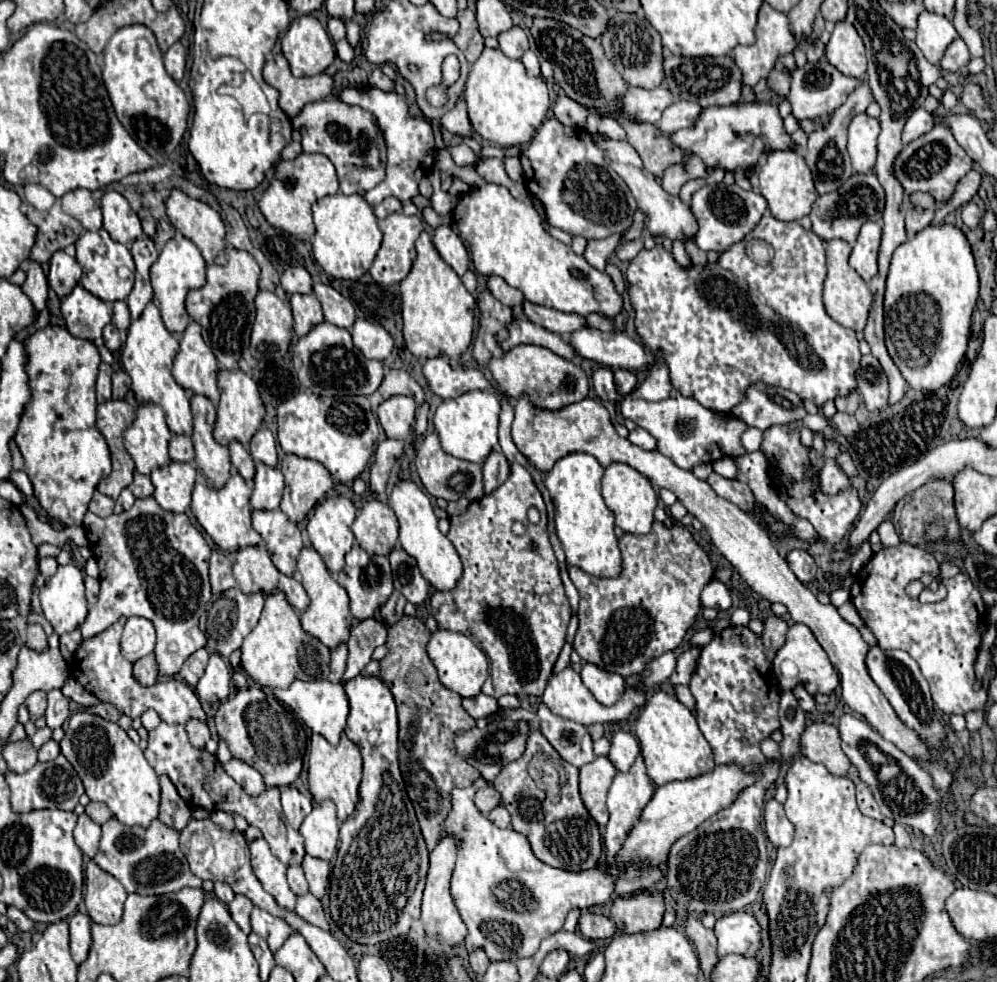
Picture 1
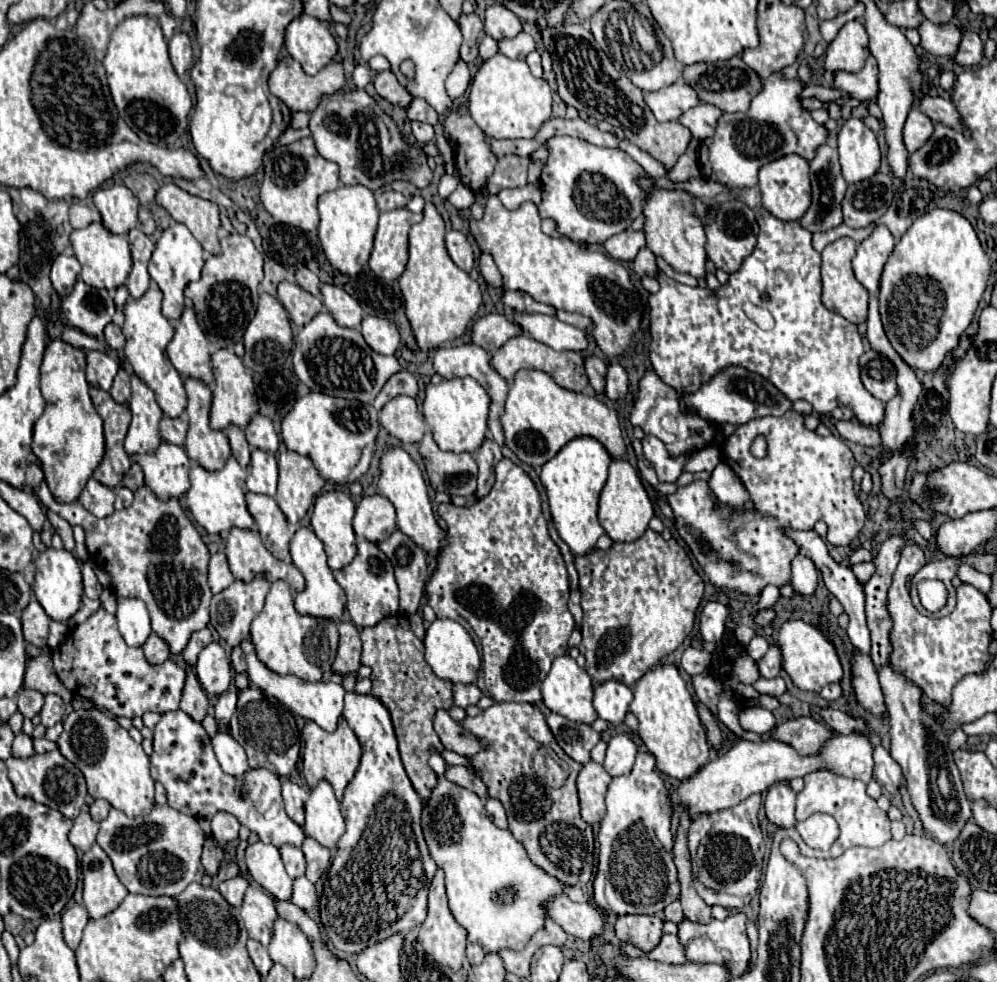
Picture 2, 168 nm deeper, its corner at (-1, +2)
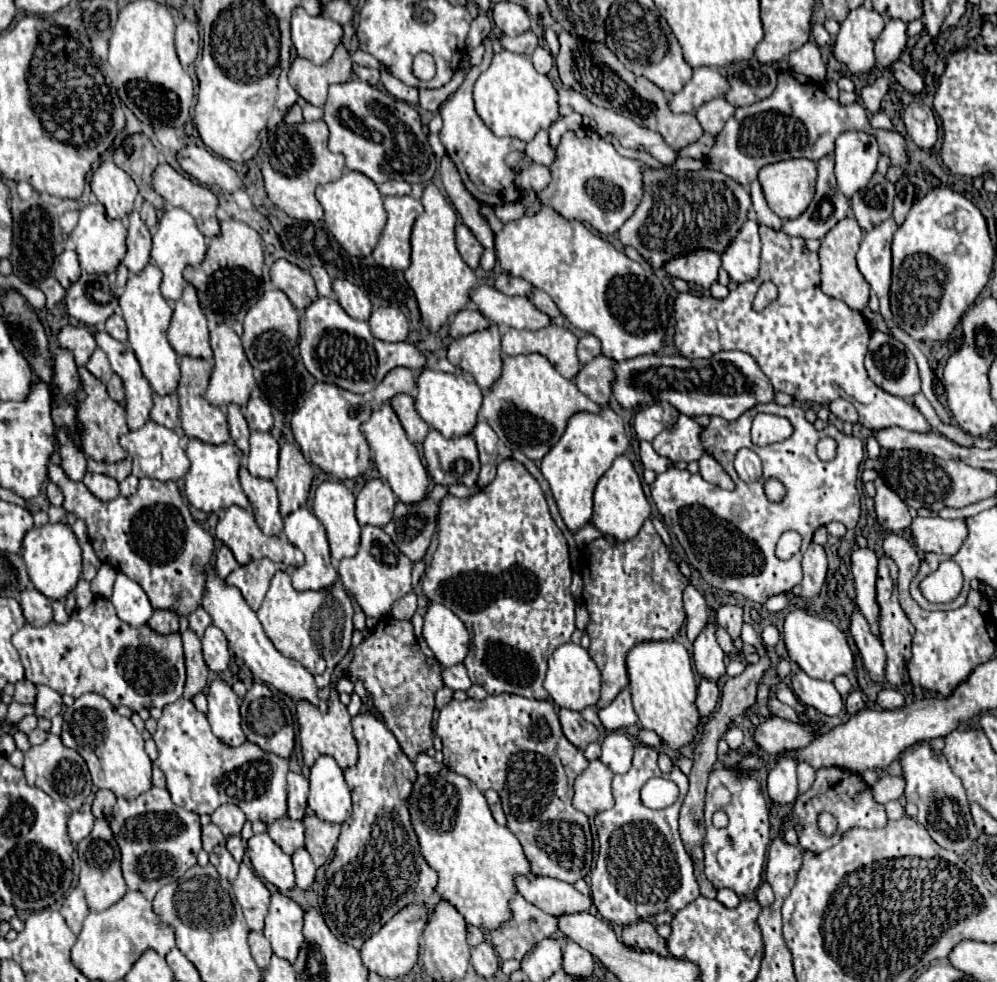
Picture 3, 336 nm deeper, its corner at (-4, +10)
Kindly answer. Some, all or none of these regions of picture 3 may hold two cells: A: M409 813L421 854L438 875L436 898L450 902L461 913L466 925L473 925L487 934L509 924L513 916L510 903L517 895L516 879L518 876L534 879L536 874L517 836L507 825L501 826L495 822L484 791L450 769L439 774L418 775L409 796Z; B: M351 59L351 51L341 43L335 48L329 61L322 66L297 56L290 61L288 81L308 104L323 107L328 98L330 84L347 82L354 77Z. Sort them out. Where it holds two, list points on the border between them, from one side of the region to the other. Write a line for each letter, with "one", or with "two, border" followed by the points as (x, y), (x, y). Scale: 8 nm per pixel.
A: one
B: one

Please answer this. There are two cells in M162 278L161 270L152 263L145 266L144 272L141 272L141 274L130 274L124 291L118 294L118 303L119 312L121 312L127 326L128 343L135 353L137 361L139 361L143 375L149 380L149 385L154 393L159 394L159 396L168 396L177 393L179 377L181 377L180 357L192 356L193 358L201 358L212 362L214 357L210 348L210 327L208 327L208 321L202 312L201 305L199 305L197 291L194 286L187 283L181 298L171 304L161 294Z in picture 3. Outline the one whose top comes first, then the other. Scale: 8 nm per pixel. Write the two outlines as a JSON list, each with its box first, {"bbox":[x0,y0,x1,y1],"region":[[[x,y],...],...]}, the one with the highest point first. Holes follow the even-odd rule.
[{"bbox":[118,263,181,396],"region":[[[152,263],[144,268],[141,274],[130,274],[124,291],[118,294],[119,312],[125,320],[128,330],[128,343],[131,345],[141,371],[154,393],[159,396],[176,394],[181,371],[180,357],[171,348],[167,340],[167,329],[171,325],[173,306],[161,294],[162,273]]]},{"bbox":[167,283,213,362],"region":[[[187,283],[183,295],[172,306],[173,315],[167,329],[167,340],[177,357],[192,356],[213,362],[210,327],[194,286]]]}]

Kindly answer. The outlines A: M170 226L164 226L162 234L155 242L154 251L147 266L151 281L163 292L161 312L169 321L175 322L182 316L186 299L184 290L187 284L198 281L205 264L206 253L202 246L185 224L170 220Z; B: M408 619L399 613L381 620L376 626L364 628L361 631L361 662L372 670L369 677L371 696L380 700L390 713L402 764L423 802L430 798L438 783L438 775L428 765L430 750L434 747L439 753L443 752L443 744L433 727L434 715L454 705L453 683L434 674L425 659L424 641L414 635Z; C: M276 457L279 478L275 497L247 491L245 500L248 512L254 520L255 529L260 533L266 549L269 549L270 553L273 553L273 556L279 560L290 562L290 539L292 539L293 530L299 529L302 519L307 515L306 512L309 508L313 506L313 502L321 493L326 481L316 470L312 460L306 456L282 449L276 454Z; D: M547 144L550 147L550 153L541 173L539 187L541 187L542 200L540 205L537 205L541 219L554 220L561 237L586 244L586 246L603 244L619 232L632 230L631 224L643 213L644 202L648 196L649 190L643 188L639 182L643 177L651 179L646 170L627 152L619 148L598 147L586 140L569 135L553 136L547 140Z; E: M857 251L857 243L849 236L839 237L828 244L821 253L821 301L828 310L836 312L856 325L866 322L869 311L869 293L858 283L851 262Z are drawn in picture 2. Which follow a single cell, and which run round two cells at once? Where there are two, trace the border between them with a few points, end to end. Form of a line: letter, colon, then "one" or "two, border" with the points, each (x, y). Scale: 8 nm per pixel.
A: one
B: one
C: two, border (275, 497), (274, 500), (277, 507), (292, 530)
D: one
E: one

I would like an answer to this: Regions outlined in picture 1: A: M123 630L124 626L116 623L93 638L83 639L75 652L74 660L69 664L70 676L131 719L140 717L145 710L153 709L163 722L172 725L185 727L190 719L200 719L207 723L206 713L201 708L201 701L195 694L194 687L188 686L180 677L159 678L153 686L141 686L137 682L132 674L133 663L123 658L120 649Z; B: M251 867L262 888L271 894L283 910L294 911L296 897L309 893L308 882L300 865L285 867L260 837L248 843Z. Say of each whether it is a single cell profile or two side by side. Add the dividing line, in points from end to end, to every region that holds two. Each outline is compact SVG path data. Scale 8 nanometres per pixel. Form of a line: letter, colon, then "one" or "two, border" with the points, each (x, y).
A: one
B: two, border (288, 867), (286, 870), (286, 880), (295, 897)

